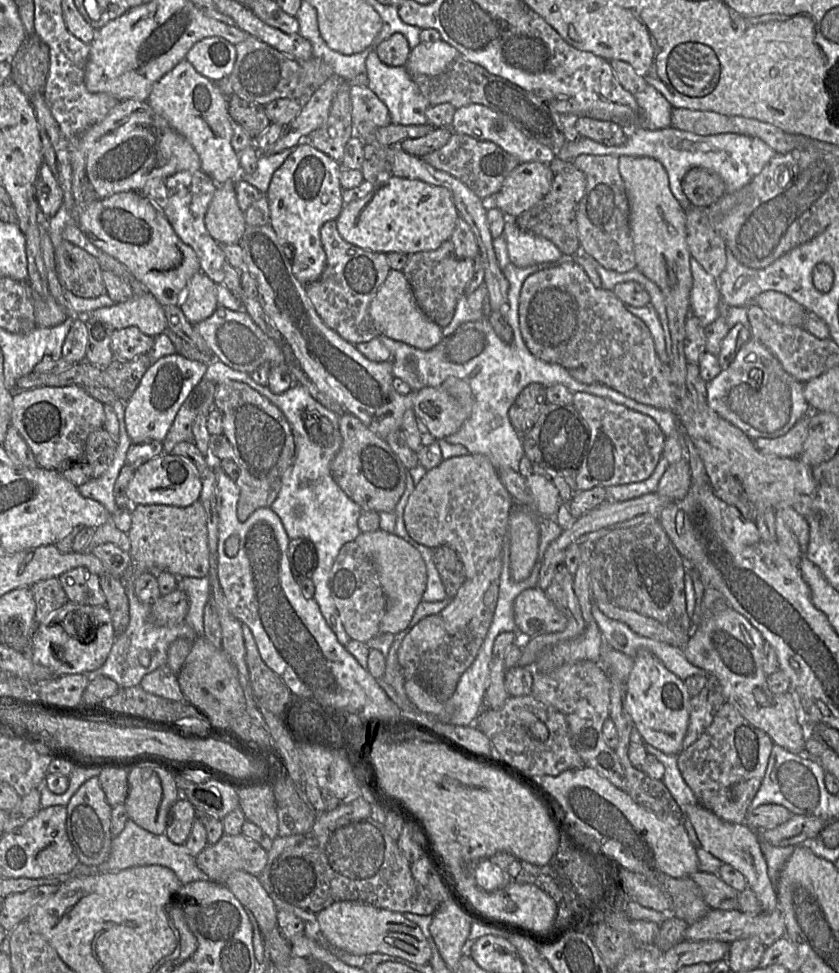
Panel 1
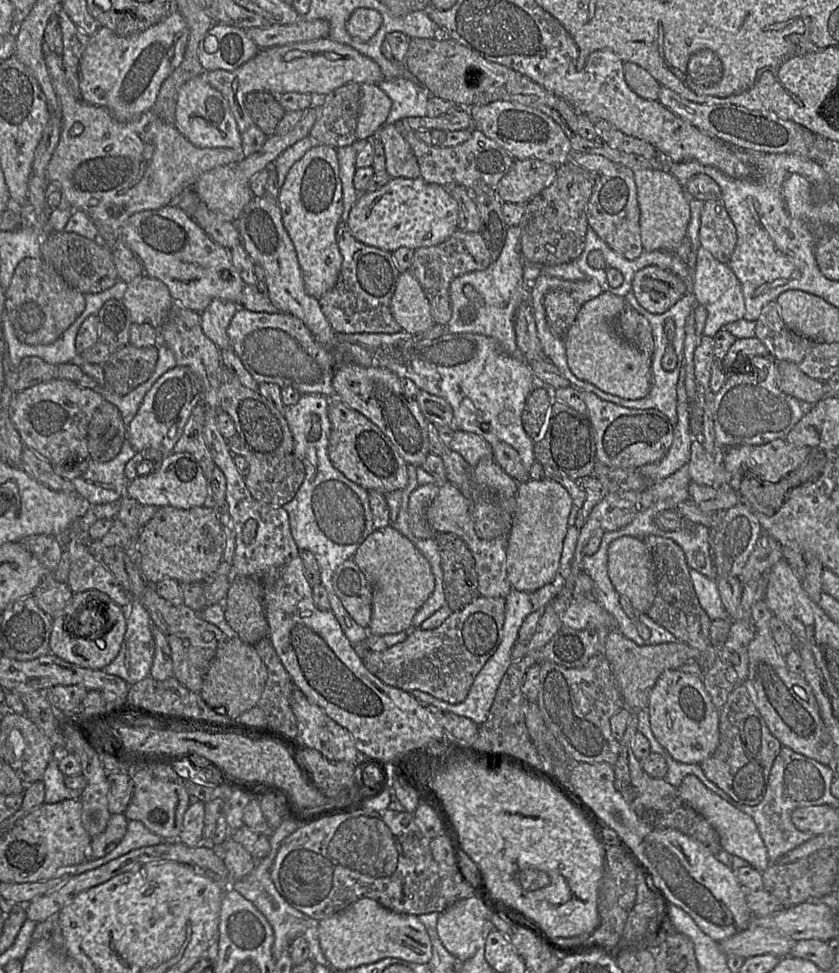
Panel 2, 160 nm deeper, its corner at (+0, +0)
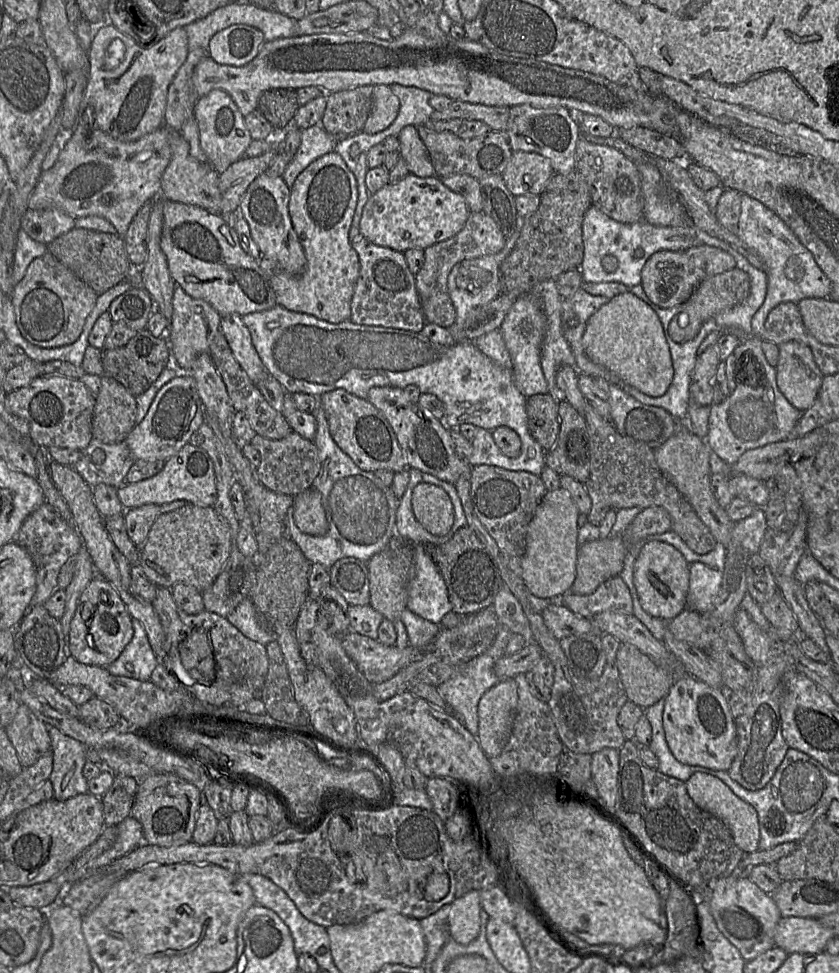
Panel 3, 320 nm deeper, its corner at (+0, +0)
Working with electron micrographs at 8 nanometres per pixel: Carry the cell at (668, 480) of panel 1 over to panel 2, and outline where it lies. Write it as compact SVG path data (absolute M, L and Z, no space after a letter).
M693 439L687 466L692 483L714 487L729 486L730 474L724 468L720 449L715 455L711 455L697 439Z

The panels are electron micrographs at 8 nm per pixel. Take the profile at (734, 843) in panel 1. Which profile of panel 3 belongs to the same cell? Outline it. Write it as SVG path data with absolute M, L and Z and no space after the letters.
M696 772L686 782L687 793L701 810L719 818L730 830L735 844L745 853L758 850L760 841L757 811L753 806L737 797L720 779Z

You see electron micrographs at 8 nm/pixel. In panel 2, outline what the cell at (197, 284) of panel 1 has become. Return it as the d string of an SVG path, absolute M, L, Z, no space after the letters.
M215 299L201 313L203 332L220 350L231 349L227 331L238 309L238 304L232 301Z

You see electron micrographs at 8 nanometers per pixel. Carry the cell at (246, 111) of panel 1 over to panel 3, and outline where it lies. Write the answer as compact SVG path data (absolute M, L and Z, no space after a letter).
M278 88L263 92L256 109L270 122L276 133L292 126L299 107L296 90Z

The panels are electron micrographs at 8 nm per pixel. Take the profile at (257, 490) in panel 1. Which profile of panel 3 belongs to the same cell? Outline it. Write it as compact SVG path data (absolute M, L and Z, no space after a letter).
M291 431L280 440L271 440L256 435L250 444L260 453L261 460L256 468L256 476L266 489L295 497L312 487L320 470L318 449L313 441Z

